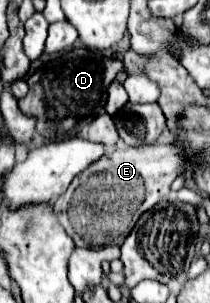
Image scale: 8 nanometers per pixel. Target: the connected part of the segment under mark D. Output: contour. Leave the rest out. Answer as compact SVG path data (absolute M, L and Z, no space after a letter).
M88 52L86 56L50 56L44 66L40 66L26 82L30 92L18 100L20 110L26 116L36 118L36 132L46 140L64 140L78 136L78 124L90 122L104 110L108 96L108 86L124 64L116 58L106 58L100 52Z

